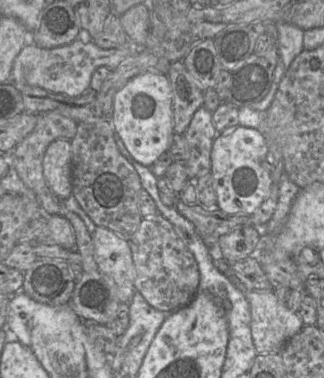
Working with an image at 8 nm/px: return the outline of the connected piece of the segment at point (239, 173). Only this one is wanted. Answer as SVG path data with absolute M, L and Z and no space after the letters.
M238 125L228 132L217 133L211 151L211 173L217 195L217 207L227 214L252 215L270 193L273 184L271 165L267 161L267 144L260 130Z

